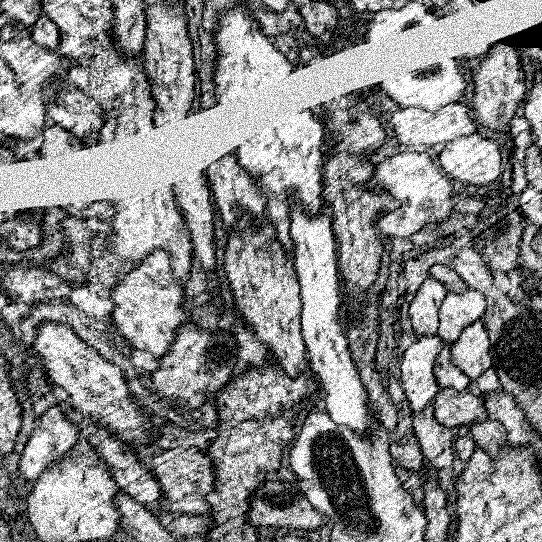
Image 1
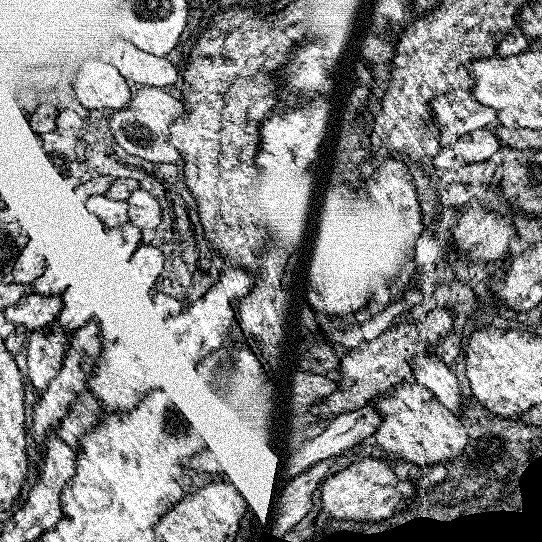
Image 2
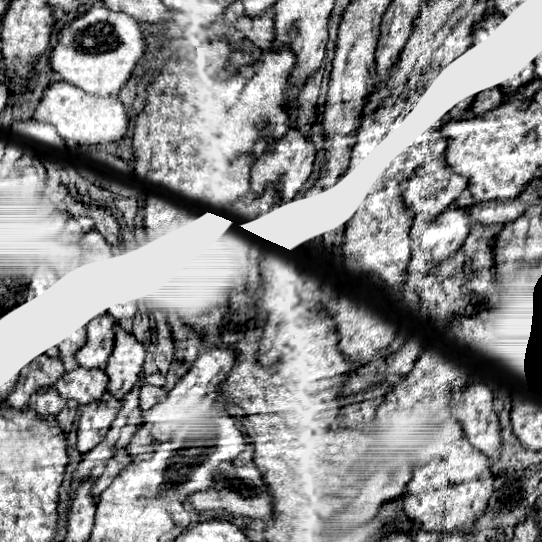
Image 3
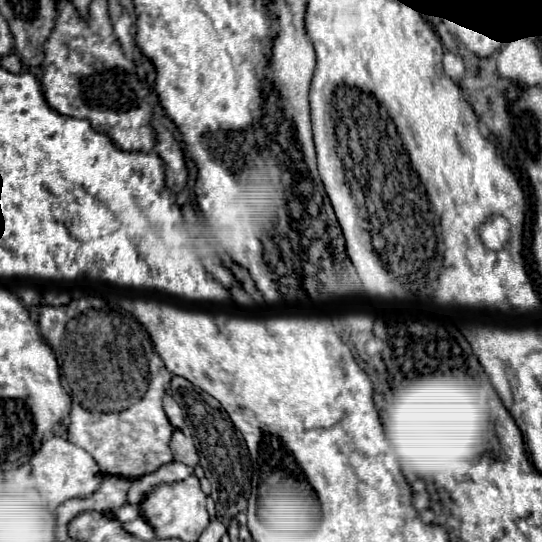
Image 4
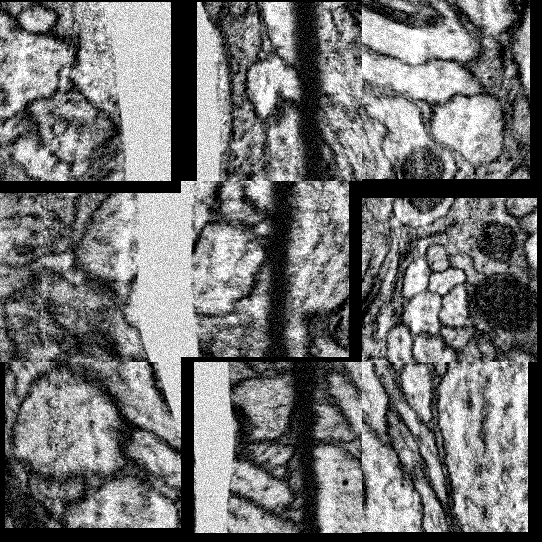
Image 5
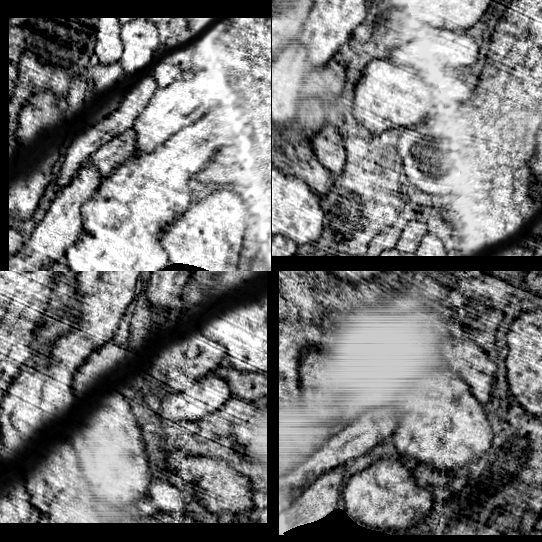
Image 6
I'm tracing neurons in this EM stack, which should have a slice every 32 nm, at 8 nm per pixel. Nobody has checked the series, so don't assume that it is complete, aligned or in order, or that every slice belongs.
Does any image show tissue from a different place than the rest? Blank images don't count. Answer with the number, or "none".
4

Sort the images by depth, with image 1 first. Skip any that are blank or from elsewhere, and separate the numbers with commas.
1, 3, 2, 6, 5

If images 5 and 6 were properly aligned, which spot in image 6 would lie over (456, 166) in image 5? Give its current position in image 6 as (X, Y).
(392, 142)

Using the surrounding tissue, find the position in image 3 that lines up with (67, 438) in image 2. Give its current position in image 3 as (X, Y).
(93, 495)

